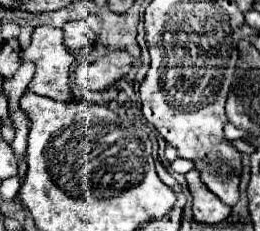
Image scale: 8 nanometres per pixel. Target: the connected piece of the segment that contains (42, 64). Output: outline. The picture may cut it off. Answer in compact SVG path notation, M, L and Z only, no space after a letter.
M35 27L33 31L33 41L31 45L21 53L23 61L33 61L35 63L35 75L29 83L29 91L37 93L37 95L45 95L49 99L55 101L71 101L71 89L69 89L69 65L75 60L74 55L67 51L67 47L63 45L63 31L55 29L55 27Z

